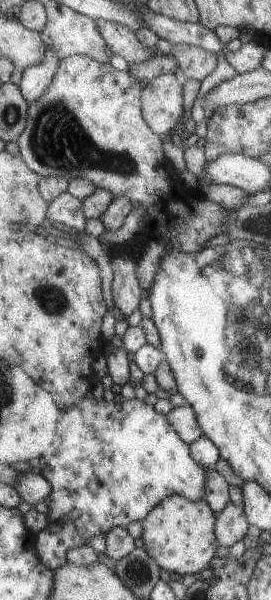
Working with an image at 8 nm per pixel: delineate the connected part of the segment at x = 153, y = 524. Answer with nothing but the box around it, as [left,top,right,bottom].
[141,495,217,575]

